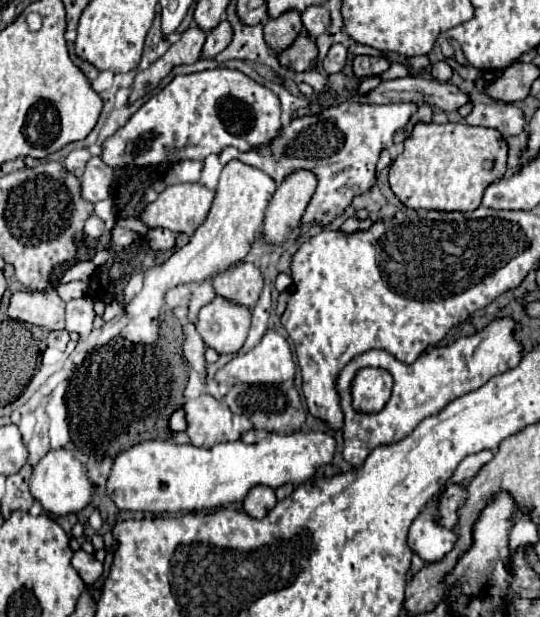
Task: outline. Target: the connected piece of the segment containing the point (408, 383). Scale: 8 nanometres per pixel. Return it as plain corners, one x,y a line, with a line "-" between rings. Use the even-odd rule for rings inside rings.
511,316
495,318
491,320
481,332
459,338
452,344
440,347
436,346
424,352
413,362
403,364
391,354
381,354
377,362
375,350
367,350
359,356
355,356
337,376
337,394
341,398
341,408
345,414
345,426
343,426
343,458
359,468
365,458
383,444
397,442
405,438
421,420
427,416
439,414
449,402
455,398
469,394
483,386
489,378
503,374
511,368
515,368
523,358
523,346
515,336
517,322
-
363,366
373,368
385,368
393,374
393,394
391,400
385,404
385,408
377,414
357,414
349,404
349,382
353,380
355,372

